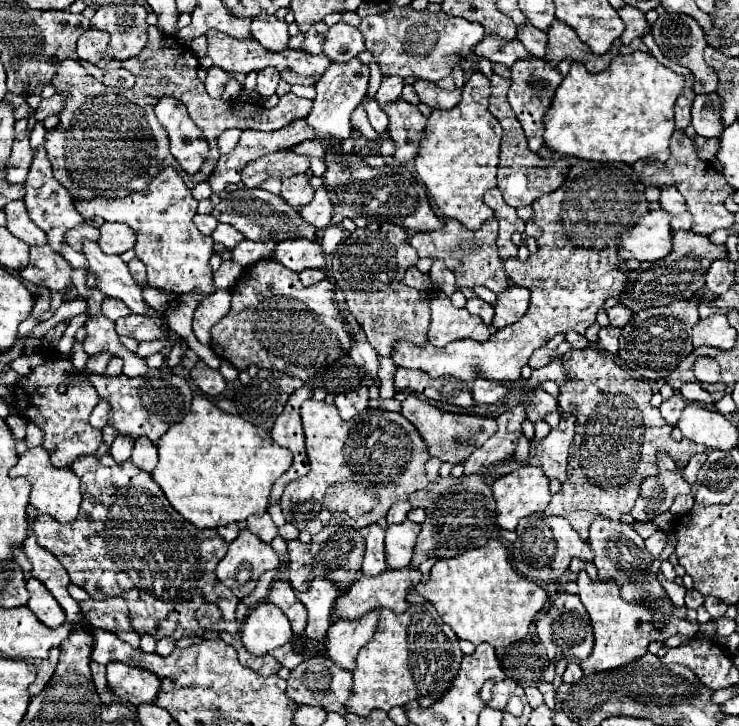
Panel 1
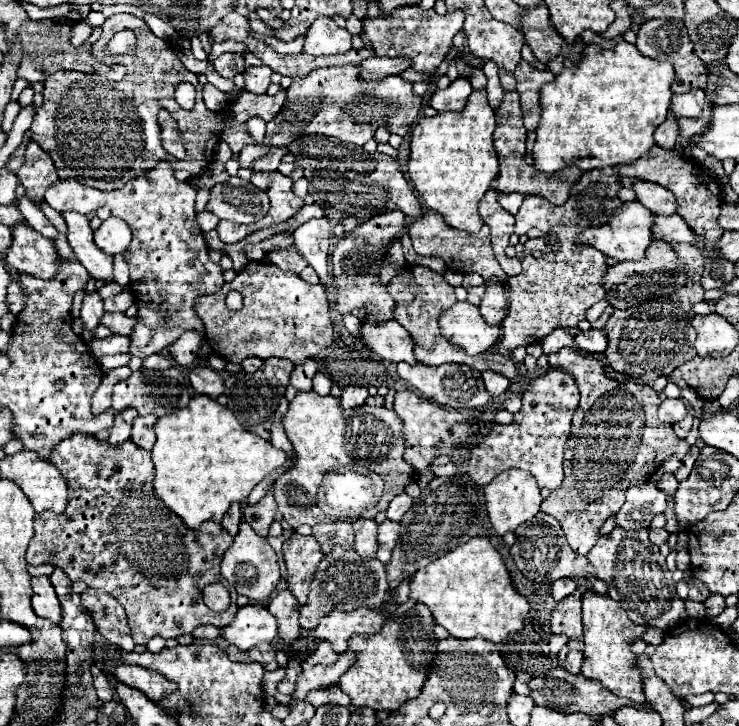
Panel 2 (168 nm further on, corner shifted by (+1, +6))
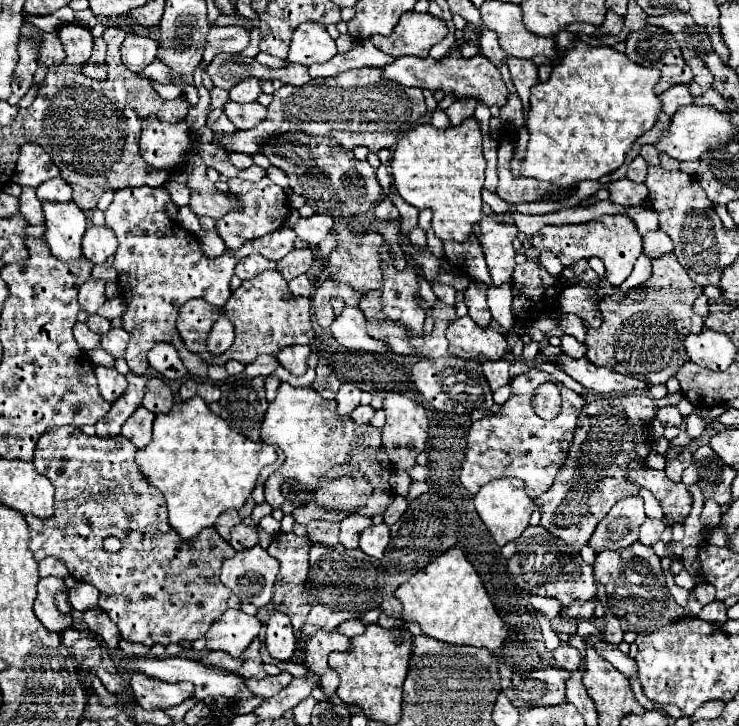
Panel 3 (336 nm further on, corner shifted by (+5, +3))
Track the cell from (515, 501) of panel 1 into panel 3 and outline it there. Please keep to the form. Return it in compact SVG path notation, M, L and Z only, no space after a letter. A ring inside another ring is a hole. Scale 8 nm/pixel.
M504 477L504 479L486 483L474 497L474 507L500 547L504 547L508 541L518 539L522 535L522 531L528 527L530 517L534 513L534 501L524 493L522 481L514 479L514 477Z

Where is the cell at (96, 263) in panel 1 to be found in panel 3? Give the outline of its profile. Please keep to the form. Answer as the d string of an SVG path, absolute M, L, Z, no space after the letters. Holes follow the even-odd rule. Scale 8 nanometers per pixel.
M42 203L44 211L44 241L52 255L60 261L78 261L82 255L82 235L86 231L86 217L74 203Z

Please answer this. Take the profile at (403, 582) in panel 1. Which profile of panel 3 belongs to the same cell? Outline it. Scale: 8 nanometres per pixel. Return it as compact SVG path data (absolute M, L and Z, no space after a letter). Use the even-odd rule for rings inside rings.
M318 631L306 643L306 667L320 677L320 687L324 695L330 699L338 687L338 675L328 665L328 655L332 651L346 651L350 647L350 639L336 631Z

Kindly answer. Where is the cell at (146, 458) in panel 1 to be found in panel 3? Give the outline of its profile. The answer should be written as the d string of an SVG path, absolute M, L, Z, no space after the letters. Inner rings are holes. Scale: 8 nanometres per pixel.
M138 407L124 423L122 437L132 441L136 447L144 447L152 439L152 423L154 423L154 413L148 413L146 407Z

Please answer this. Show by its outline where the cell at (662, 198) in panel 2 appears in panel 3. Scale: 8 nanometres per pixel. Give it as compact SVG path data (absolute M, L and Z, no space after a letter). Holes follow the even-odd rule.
M620 179L610 183L608 187L610 193L610 201L616 205L638 205L648 197L648 187L644 183L632 183L630 179Z

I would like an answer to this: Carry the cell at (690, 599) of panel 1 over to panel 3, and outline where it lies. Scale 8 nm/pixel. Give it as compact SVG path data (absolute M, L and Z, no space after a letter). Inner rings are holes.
M702 583L694 587L694 595L702 605L708 605L712 601L716 601L716 589L710 583Z

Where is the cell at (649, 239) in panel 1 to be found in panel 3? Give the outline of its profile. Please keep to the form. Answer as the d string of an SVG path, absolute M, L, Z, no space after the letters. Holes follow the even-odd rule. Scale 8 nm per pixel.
M602 215L598 221L590 221L590 223L560 225L560 227L546 225L538 235L532 237L532 247L552 251L560 259L562 267L574 267L578 259L598 257L604 263L606 281L612 287L620 287L628 279L628 275L632 273L636 259L642 255L642 237L630 217Z

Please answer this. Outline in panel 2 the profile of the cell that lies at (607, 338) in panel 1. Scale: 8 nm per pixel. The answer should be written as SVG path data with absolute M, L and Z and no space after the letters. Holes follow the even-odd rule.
M592 328L588 332L580 332L574 340L576 340L578 348L584 352L604 352L604 348L608 346L606 332L598 330L598 328Z

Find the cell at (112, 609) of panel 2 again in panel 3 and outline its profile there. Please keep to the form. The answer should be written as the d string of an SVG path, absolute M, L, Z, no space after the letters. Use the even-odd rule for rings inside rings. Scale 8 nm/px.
M90 609L84 613L84 621L88 625L88 629L96 635L100 635L100 639L106 643L108 649L118 649L118 639L120 639L120 633L118 633L118 627L116 623L102 611L102 609Z

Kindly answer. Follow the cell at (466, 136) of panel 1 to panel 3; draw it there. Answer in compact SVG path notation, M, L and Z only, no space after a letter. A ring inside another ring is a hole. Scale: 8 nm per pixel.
M468 117L458 127L436 129L432 125L418 125L416 129L404 133L394 147L390 159L390 175L398 195L416 209L432 209L432 229L442 241L454 239L464 243L472 233L472 227L482 219L482 199L480 191L484 187L486 159L482 155L482 135L474 117Z

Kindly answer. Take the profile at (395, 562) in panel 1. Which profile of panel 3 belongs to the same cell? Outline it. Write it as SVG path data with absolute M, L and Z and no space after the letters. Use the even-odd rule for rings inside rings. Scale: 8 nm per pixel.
M380 523L380 525L372 525L362 531L358 547L366 555L370 555L374 559L382 559L388 541L390 541L390 527L386 523Z

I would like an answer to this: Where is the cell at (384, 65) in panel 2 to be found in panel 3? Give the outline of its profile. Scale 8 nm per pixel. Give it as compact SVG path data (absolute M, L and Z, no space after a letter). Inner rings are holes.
M460 47L450 49L440 61L432 59L432 57L398 57L396 63L386 65L384 69L384 77L404 85L404 87L418 87L418 89L430 89L430 91L444 91L444 93L454 93L456 99L476 99L478 103L492 107L492 105L506 105L510 93L496 69L494 63L490 63L488 59L484 59L484 55L474 55L470 59L464 59L460 53Z

